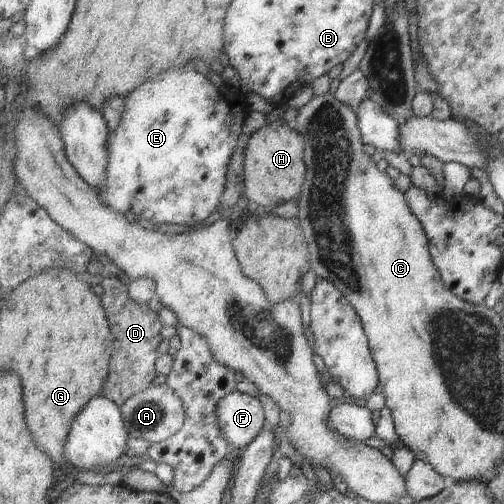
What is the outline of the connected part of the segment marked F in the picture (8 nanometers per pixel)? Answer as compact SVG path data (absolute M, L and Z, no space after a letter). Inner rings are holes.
M239 391L222 398L215 414L221 426L221 436L230 444L231 450L249 446L267 426L265 410L259 399Z

